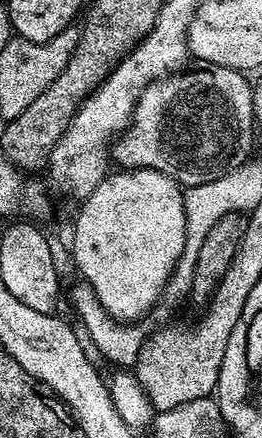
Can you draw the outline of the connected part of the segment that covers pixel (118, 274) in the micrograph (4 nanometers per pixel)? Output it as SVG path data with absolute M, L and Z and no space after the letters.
M120 168L115 172L105 174L98 188L79 203L70 247L79 277L93 286L102 310L113 320L134 320L130 318L142 317L151 306L153 309L160 302L164 286L170 281L182 255L186 243L184 190L180 183L157 170Z

